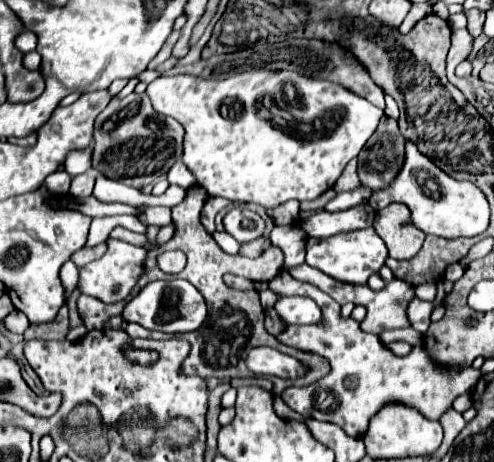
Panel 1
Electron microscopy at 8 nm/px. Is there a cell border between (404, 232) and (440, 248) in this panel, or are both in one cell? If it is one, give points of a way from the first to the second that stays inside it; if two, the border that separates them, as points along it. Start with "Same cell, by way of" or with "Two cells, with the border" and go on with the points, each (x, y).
Two cells, with the border (388, 256), (398, 260), (412, 259), (418, 253), (418, 250), (421, 250), (421, 247), (423, 246), (424, 240), (426, 239), (427, 235)

